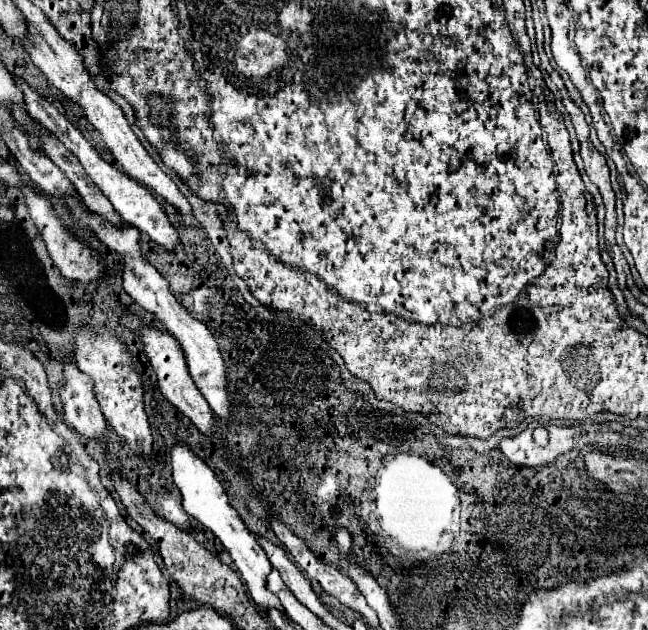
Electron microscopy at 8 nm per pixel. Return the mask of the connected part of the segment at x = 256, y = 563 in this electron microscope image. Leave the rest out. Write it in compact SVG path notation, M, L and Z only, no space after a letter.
M182 442L172 448L172 456L170 456L170 458L172 458L172 478L174 478L176 488L178 488L180 494L182 494L184 510L186 510L188 514L192 514L200 524L204 524L208 530L212 530L212 532L220 538L222 546L230 552L236 570L242 574L242 580L244 580L244 584L246 584L246 588L248 588L252 600L254 600L258 606L262 606L264 610L278 608L278 610L284 612L280 600L278 600L272 592L268 592L268 588L266 588L266 578L268 578L268 574L272 572L272 564L270 564L270 560L266 558L266 552L264 552L262 546L258 544L256 536L252 536L252 534L246 530L242 518L240 518L238 512L230 506L228 496L226 496L222 484L216 480L216 474L212 472L212 468L210 468L206 462L202 462L202 460L200 460L186 444L182 444Z

